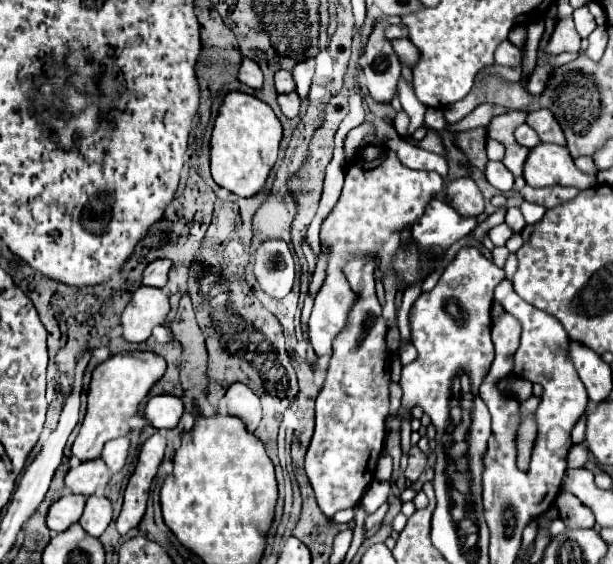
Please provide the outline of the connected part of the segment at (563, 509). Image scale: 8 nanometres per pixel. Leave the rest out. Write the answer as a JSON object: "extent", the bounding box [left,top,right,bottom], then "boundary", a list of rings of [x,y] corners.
{"extent":[555,491,595,529],"boundary":[[[561,491],[555,505],[559,509],[559,517],[569,529],[589,529],[595,525],[593,511],[587,505],[583,505],[575,495]]]}

